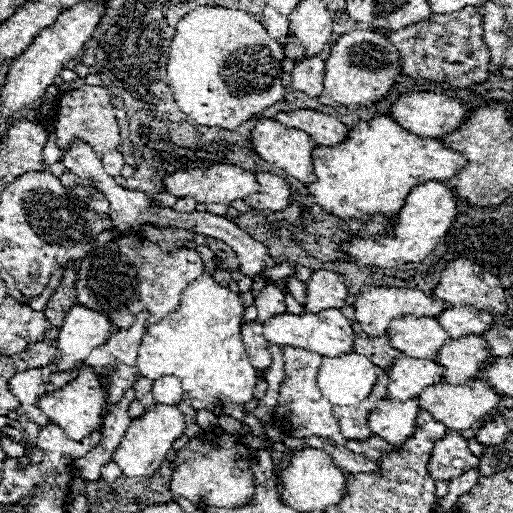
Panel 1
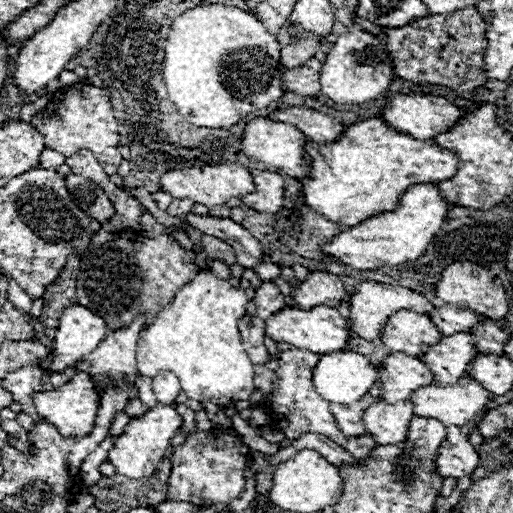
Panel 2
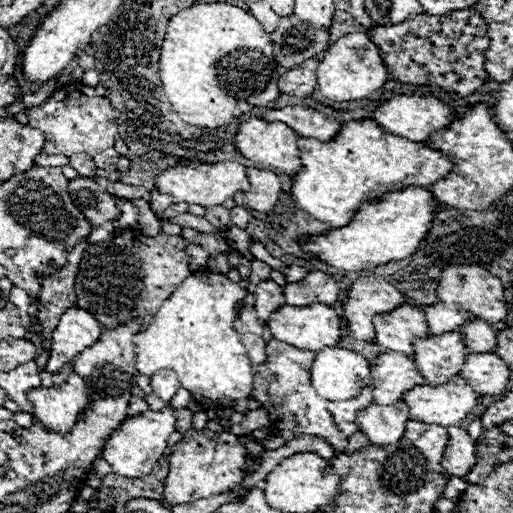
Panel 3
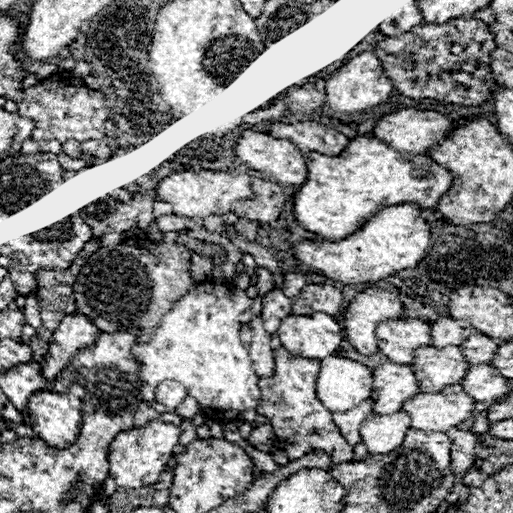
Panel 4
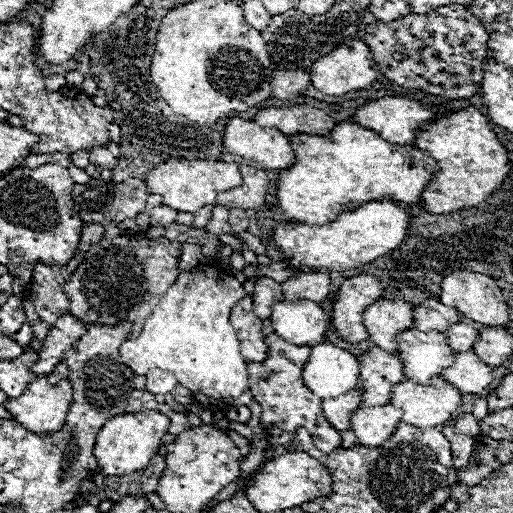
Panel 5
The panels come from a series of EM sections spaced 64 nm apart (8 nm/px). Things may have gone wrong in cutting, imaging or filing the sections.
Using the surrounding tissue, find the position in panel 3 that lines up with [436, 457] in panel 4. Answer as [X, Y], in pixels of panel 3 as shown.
[435, 455]

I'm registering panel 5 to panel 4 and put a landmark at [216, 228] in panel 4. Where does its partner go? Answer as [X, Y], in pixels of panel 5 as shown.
[209, 218]

